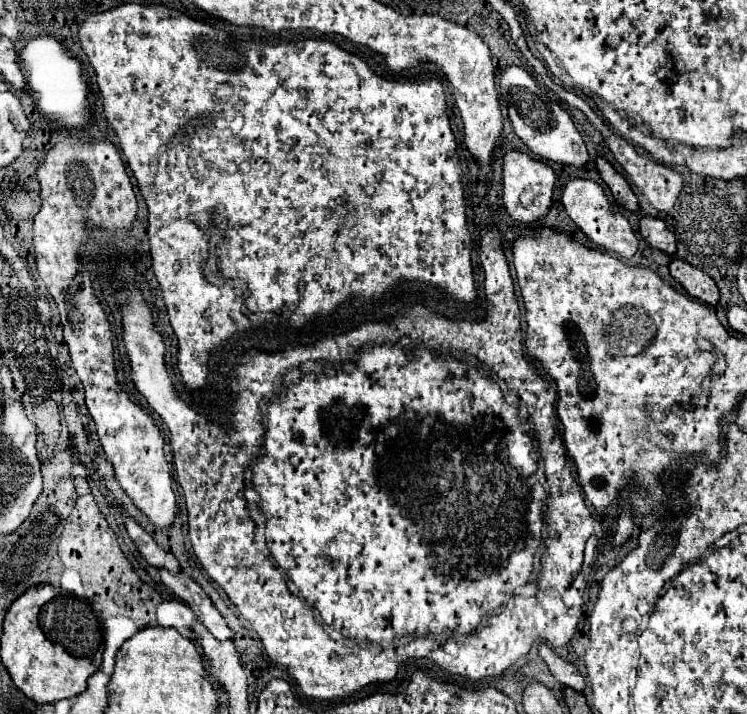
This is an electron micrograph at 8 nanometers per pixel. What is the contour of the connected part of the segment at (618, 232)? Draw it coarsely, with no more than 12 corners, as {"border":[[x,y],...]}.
{"border":[[571,179],[561,203],[595,245],[631,259],[637,237],[599,183]]}

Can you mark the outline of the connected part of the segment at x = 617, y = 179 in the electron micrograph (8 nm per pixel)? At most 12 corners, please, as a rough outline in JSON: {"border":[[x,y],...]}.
{"border":[[595,159],[601,179],[615,203],[627,211],[639,209],[631,185],[607,159]]}

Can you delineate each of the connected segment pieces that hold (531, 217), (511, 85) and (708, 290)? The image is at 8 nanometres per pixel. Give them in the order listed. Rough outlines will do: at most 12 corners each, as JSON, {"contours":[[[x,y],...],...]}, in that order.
{"contours":[[[509,149],[503,159],[503,205],[523,223],[551,207],[555,173]],[[525,69],[497,77],[515,135],[533,155],[573,167],[589,159],[559,103]],[[681,259],[669,271],[691,297],[713,307],[717,285],[707,273]]]}

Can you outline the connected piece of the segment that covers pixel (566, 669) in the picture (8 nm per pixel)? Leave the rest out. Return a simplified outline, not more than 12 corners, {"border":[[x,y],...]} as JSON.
{"border":[[549,645],[539,655],[559,683],[575,691],[585,689],[577,667],[563,661]]}

